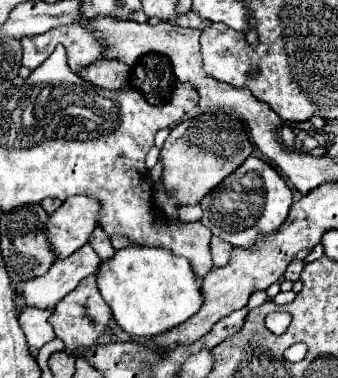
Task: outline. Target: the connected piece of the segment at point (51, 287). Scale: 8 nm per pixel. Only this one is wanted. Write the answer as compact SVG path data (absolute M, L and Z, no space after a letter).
M84 244L70 258L52 264L44 276L20 282L16 288L24 294L26 306L54 308L68 292L72 292L80 284L82 278L94 274L98 264L98 254L90 244Z

